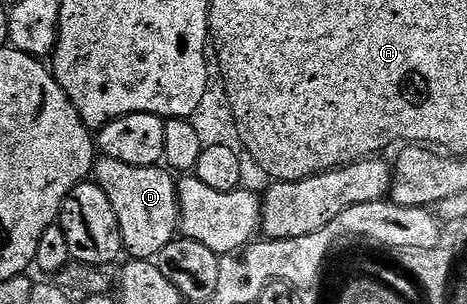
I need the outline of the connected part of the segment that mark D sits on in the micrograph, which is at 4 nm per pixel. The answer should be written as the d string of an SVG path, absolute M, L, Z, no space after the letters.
M110 156L96 157L92 179L107 194L119 218L122 249L134 260L153 260L178 235L181 211L177 205L177 180L164 166L127 166Z

